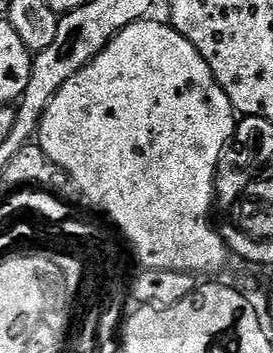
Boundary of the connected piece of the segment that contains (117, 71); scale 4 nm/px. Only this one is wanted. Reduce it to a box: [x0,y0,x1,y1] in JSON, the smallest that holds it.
[39,17,238,273]

